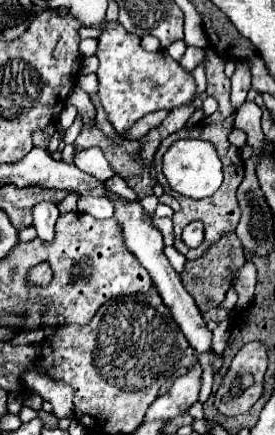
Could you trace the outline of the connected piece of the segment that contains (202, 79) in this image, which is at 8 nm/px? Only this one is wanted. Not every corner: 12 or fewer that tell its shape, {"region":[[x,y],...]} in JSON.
{"region":[[204,49],[203,62],[191,72],[195,78],[197,92],[195,98],[205,92],[207,78],[205,60],[207,49]]}

